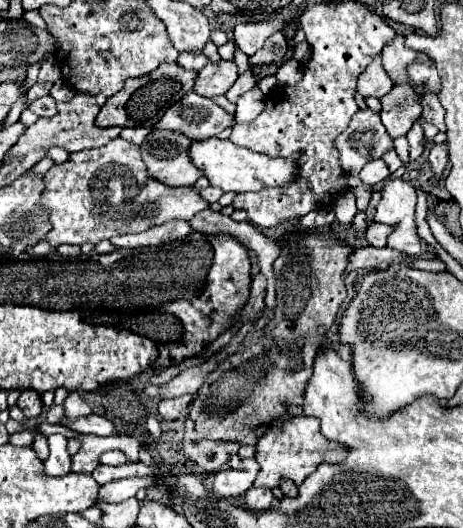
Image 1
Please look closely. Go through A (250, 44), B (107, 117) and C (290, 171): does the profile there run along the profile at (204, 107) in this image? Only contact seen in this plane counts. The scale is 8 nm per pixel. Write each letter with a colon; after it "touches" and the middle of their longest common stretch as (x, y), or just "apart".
A: apart
B: touches (170, 106)
C: touches (205, 139)

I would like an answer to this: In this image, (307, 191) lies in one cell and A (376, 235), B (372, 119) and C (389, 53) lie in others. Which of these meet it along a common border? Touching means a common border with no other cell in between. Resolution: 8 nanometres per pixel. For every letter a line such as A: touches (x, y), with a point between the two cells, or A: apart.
A: apart
B: touches (337, 149)
C: touches (387, 43)

